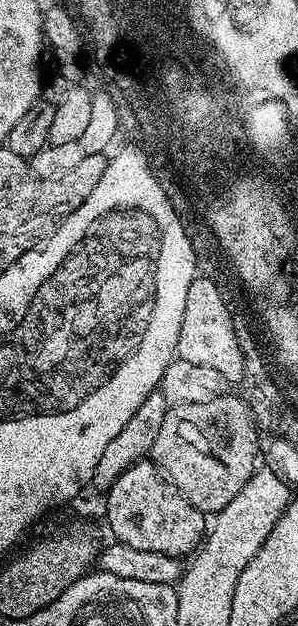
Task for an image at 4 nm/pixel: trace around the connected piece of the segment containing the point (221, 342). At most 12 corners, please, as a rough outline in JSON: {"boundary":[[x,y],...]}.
{"boundary":[[220,290],[186,292],[176,357],[240,384],[246,354]]}

